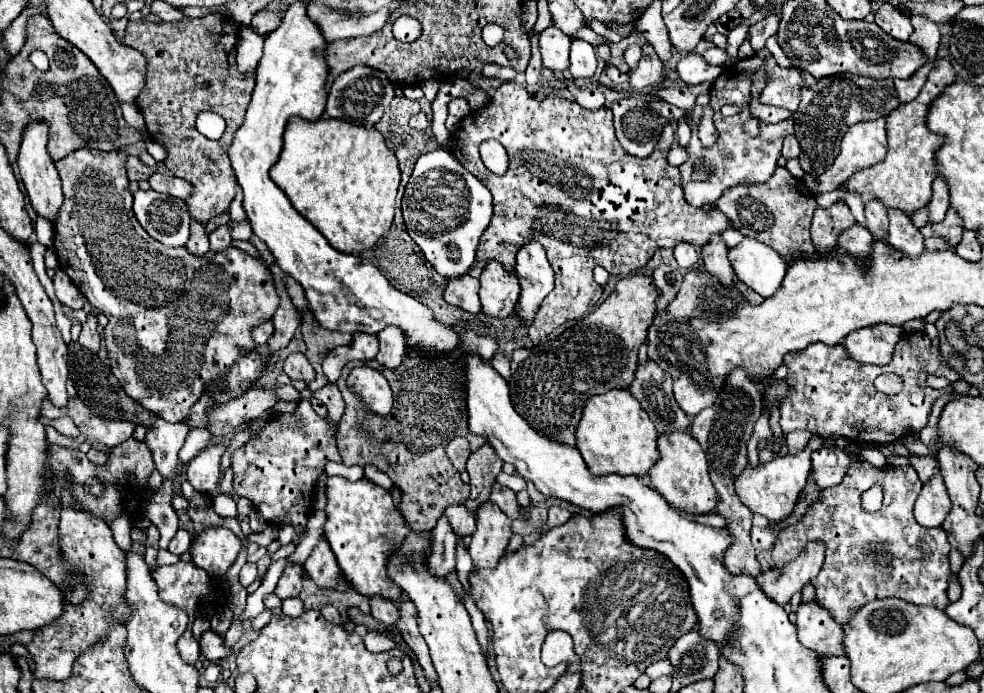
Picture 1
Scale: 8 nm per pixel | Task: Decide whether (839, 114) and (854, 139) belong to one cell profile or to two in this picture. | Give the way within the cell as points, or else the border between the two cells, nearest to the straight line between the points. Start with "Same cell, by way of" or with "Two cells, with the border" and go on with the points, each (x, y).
Two cells, with the border (818, 176), (825, 173), (826, 169), (829, 169), (834, 164), (839, 153), (842, 137), (846, 134), (847, 128), (863, 120), (876, 120), (886, 117)

